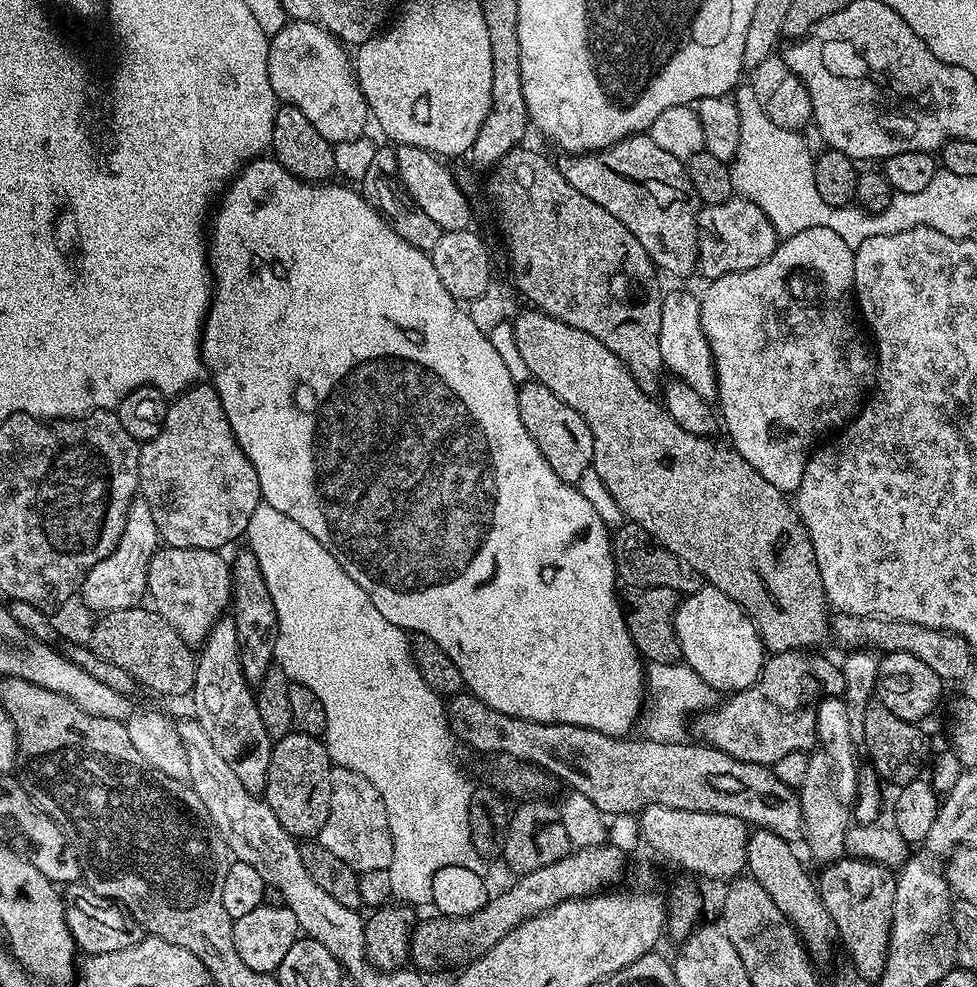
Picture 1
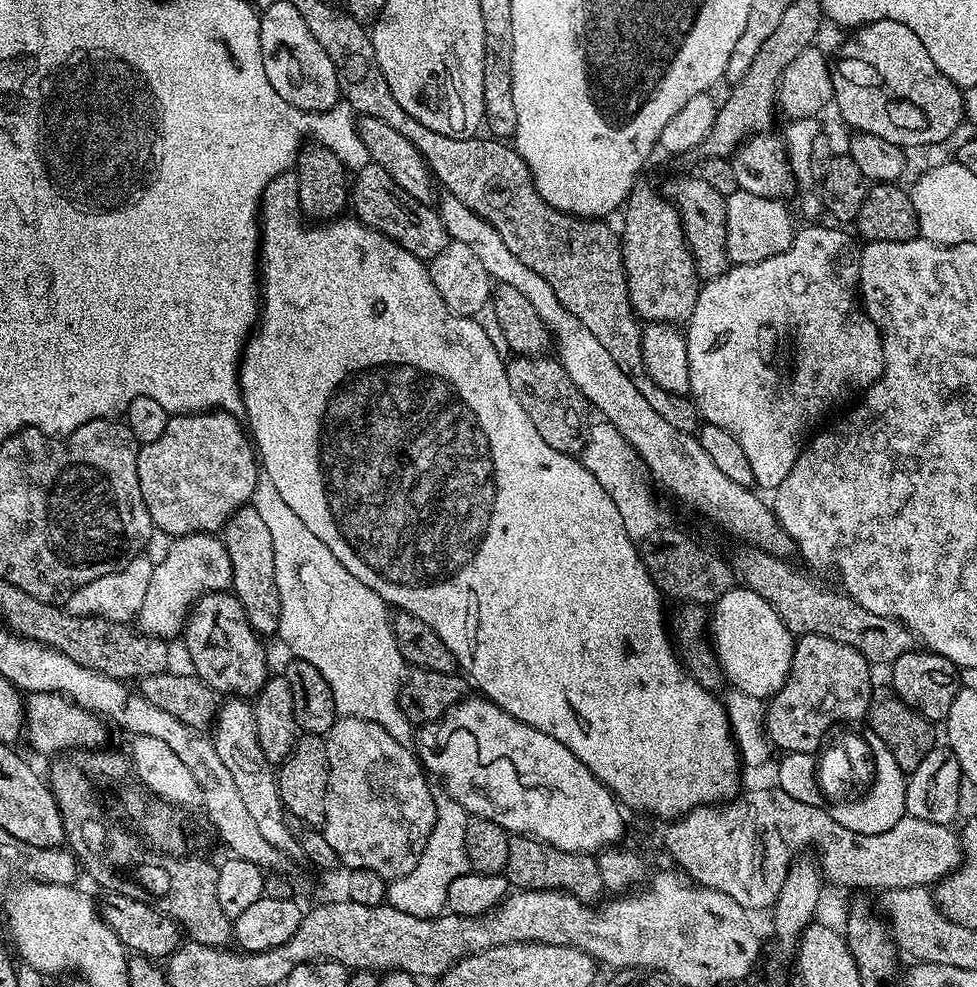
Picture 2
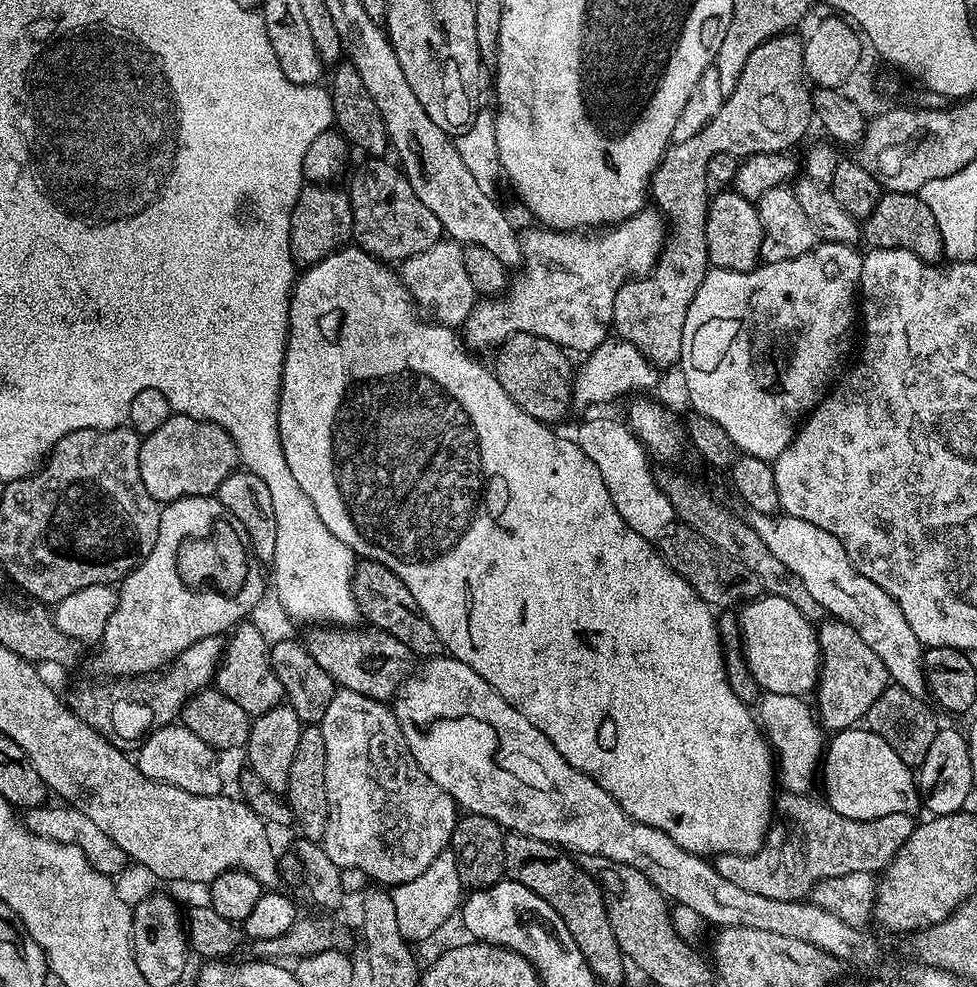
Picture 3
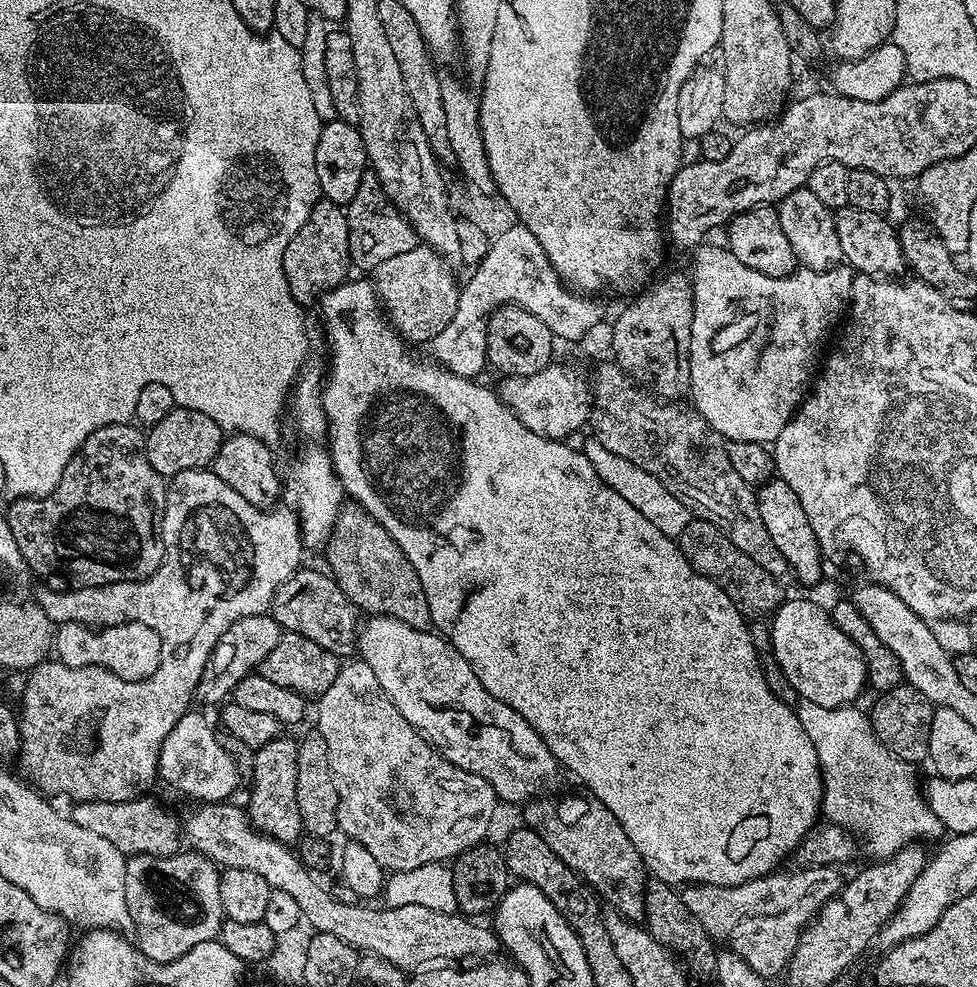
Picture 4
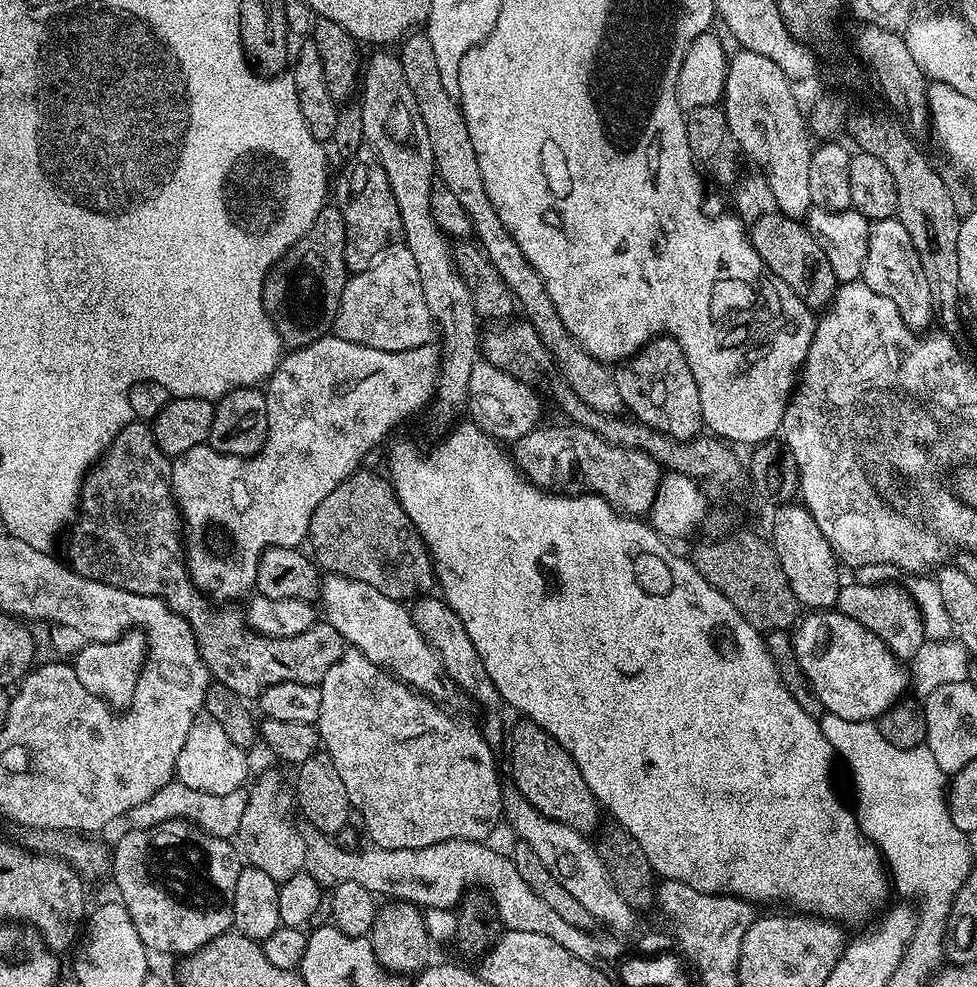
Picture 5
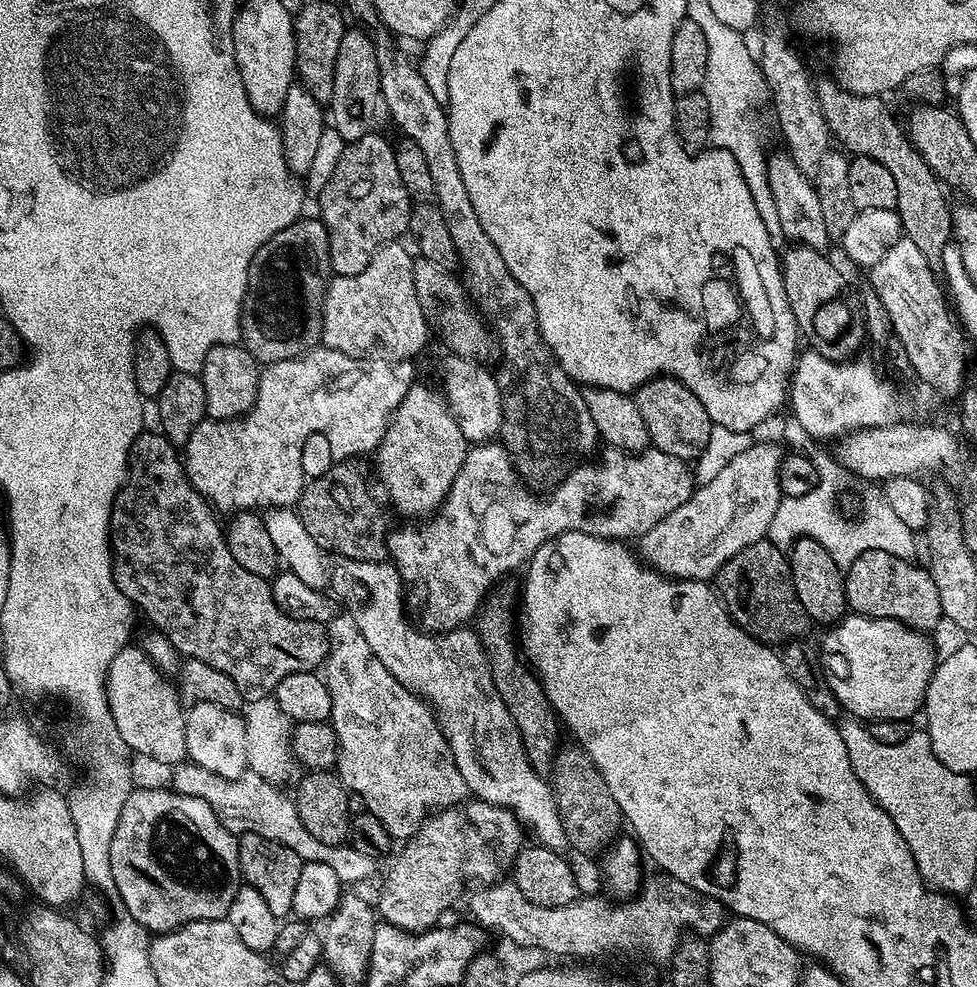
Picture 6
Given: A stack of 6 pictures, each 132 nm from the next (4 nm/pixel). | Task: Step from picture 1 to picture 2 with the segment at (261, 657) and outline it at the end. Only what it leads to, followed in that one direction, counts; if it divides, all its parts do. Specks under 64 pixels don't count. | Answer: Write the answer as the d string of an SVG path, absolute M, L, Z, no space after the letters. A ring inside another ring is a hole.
M251 506L239 508L222 529L222 539L232 563L231 591L242 602L250 626L261 638L275 637L280 630L280 599L274 578L274 542L266 522Z

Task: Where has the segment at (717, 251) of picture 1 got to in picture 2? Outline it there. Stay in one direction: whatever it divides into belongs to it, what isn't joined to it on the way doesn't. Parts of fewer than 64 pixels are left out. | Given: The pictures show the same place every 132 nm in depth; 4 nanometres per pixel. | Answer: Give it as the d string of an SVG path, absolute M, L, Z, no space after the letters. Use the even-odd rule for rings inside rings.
M739 190L726 199L726 254L733 265L757 264L791 246L794 227L785 201Z

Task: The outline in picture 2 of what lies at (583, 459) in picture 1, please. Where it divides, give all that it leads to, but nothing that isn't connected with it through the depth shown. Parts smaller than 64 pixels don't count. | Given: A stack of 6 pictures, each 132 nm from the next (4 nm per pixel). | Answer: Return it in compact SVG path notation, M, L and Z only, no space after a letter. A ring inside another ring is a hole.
M548 354L516 356L507 361L506 367L510 378L510 390L514 390L518 406L522 406L530 422L534 422L534 430L542 434L542 442L546 442L546 446L554 446L554 450L559 452L583 453L586 429L590 424L590 405L584 399L582 390L578 390L578 386L570 382L570 374L566 374L559 359Z

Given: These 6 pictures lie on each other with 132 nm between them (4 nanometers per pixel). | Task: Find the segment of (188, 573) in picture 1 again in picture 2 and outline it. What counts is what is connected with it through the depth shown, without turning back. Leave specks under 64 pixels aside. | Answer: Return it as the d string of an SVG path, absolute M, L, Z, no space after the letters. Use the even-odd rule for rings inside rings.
M231 591L208 592L192 605L182 633L182 641L188 647L188 656L192 659L191 671L204 684L209 684L217 694L231 694L233 697L252 698L259 692L260 687L267 682L268 652L264 649L265 641L250 626L246 618L246 610L242 610L242 602Z

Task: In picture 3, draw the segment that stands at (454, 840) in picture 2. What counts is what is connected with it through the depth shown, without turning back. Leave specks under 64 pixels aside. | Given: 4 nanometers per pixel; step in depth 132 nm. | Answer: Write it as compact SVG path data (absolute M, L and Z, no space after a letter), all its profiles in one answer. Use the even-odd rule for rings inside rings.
M446 850L418 874L410 882L402 882L391 889L395 907L395 917L398 918L398 930L408 942L428 940L452 915L457 915L462 904L462 885L458 878L458 862L456 853Z

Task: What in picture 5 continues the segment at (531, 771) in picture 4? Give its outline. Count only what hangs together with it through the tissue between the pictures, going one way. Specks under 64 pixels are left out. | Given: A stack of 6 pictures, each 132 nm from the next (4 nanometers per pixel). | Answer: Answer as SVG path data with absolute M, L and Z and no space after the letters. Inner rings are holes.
M328 574L321 579L318 604L322 609L323 619L330 626L334 626L338 634L342 634L345 645L361 652L366 658L370 658L370 662L374 662L385 672L391 672L397 680L401 680L403 684L421 694L437 694L436 692L443 690L446 677L444 667L440 665L440 656L426 642L426 638L412 620L411 611L401 601L374 590L374 586L366 586L366 582Z

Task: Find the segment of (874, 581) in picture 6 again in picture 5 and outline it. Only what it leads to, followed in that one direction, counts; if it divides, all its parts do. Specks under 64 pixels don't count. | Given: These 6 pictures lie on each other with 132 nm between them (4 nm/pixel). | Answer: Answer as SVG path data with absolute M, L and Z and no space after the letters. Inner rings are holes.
M848 584L841 587L838 598L836 599L836 608L846 618L854 618L858 626L866 626L870 634L882 638L889 650L895 654L901 662L910 662L915 658L918 648L925 642L924 620L920 617L920 606L912 599L911 591L907 587L899 588L896 584Z

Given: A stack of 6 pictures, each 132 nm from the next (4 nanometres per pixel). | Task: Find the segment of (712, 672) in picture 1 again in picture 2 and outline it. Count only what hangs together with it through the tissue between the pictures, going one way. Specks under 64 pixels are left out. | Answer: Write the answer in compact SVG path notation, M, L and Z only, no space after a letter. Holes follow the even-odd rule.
M733 586L729 592L718 598L710 612L710 635L714 641L716 656L724 671L725 681L735 691L753 696L756 692L765 692L770 698L786 682L790 674L790 662L796 649L794 634L782 622L782 618L772 609L772 604L766 602L754 590L746 586Z

